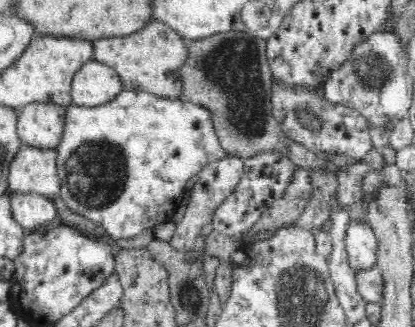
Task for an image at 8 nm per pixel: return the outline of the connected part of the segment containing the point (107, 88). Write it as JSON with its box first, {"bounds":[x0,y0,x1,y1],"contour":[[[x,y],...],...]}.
{"bounds":[72,58,124,107],"contour":[[[94,58],[74,76],[72,104],[78,107],[98,107],[111,102],[122,91],[124,83],[118,72]]]}

